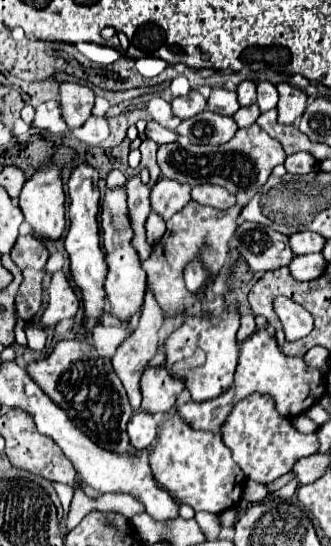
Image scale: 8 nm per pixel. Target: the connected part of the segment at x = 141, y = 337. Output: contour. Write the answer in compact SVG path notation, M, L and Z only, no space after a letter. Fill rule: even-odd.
M150 288L146 290L146 298L144 298L144 306L142 306L142 314L140 314L140 322L138 322L138 326L136 326L136 330L130 334L130 338L126 338L120 346L118 346L118 350L116 350L116 354L114 354L114 358L112 358L112 364L114 364L114 370L116 370L116 374L120 376L120 380L122 380L122 384L124 384L124 388L126 388L126 392L128 392L128 398L130 398L130 404L132 404L132 408L136 410L136 408L140 408L140 402L142 402L142 394L140 394L140 376L142 376L142 372L148 368L148 364L150 364L150 360L154 358L154 354L156 354L156 350L158 350L158 346L160 346L160 328L164 326L164 312L162 312L162 308L158 306L158 302L156 302L156 298L154 298L154 294L150 294Z

